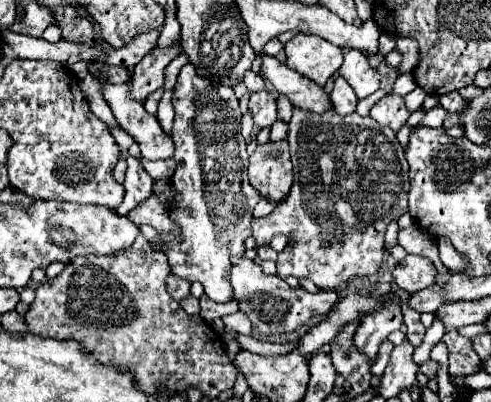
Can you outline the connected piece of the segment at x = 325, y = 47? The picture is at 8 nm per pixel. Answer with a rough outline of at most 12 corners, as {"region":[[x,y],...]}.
{"region":[[307,33],[287,41],[287,67],[321,87],[343,63],[337,45]]}

